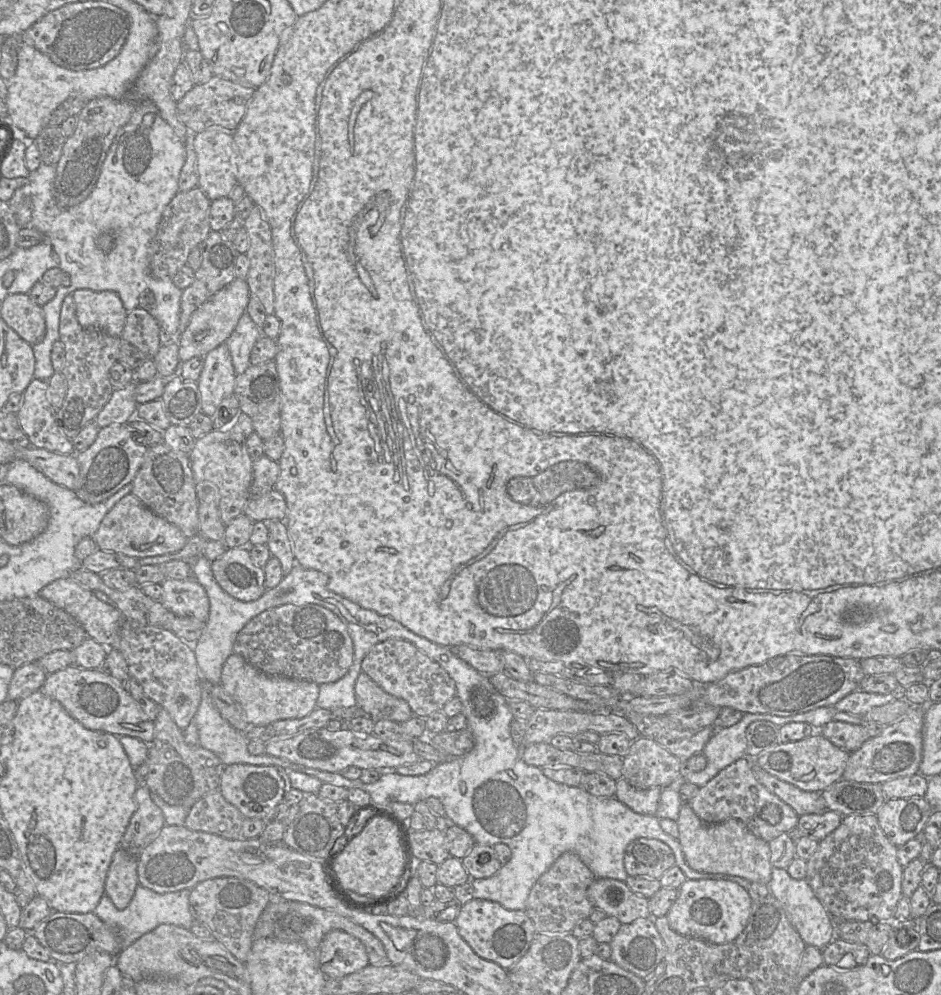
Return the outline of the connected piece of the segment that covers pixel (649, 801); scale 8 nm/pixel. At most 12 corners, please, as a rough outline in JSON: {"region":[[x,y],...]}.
{"region":[[623,777],[615,797],[634,812],[655,815],[662,788],[638,789]]}

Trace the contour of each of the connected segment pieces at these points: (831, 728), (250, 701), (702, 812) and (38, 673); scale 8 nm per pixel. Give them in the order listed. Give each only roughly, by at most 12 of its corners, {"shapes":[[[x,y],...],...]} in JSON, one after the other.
{"shapes":[[[832,719],[818,733],[846,752],[869,739],[865,725]],[[234,652],[219,684],[254,726],[304,718],[317,683],[268,675]],[[723,768],[688,802],[706,823],[741,820],[767,842],[798,824],[752,771]],[[38,662],[16,668],[8,699],[39,690],[47,675]]]}

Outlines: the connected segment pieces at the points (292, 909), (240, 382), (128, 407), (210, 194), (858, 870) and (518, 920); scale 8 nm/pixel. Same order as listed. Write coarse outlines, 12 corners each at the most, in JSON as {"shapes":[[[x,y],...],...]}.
{"shapes":[[[272,899],[275,937],[317,952],[334,929],[358,938],[369,964],[391,965],[381,941],[333,911]],[[274,360],[236,375],[234,394],[263,441],[281,434]],[[136,380],[114,389],[95,419],[98,427],[136,417]],[[232,132],[191,134],[198,187],[211,200],[237,184]],[[844,816],[805,880],[835,924],[893,922],[898,847]],[[473,898],[454,923],[483,959],[509,970],[537,931],[525,910]]]}

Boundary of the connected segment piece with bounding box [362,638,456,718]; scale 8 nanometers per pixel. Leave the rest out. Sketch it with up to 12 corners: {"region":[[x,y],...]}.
{"region":[[388,639],[362,672],[426,718],[456,696],[449,674],[412,643]]}

